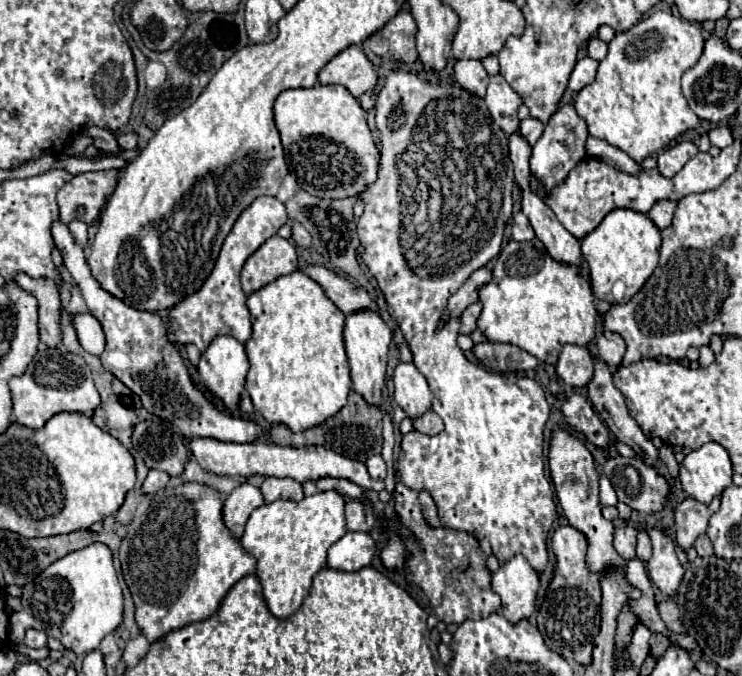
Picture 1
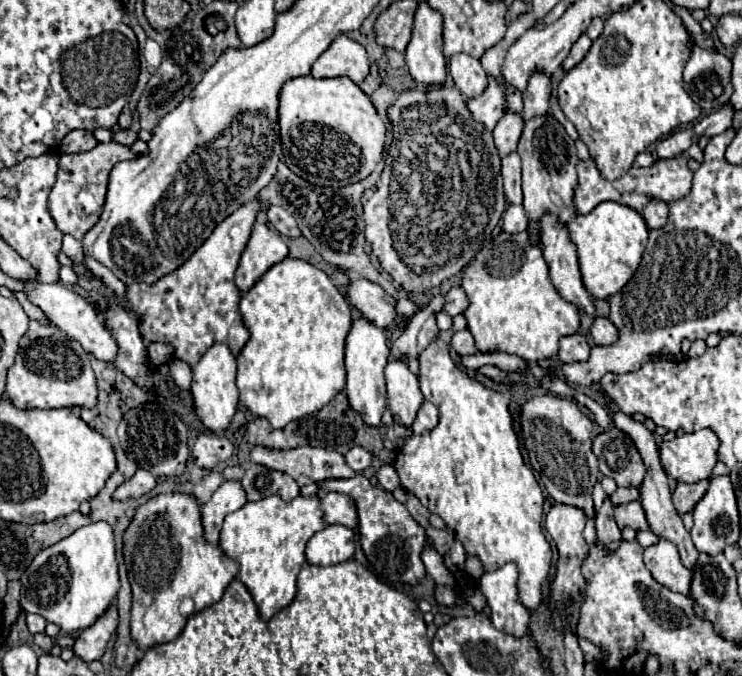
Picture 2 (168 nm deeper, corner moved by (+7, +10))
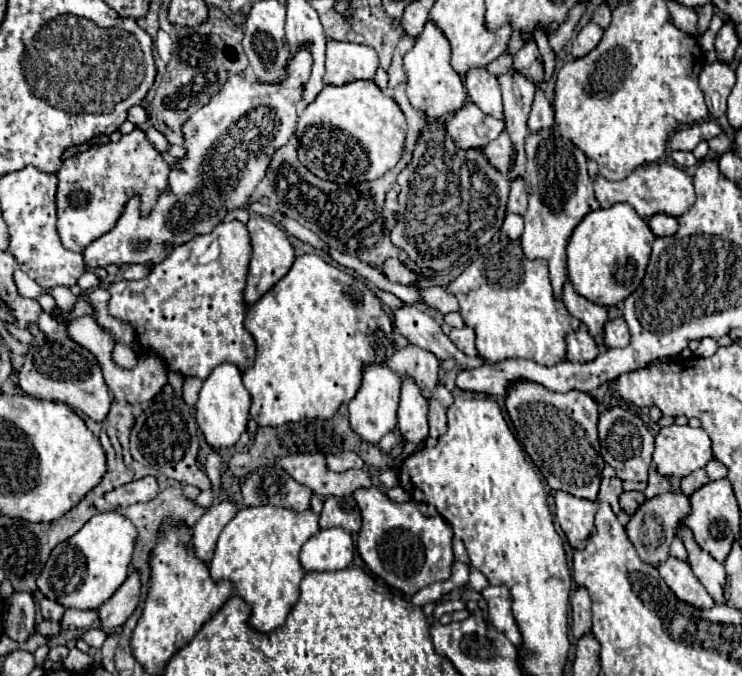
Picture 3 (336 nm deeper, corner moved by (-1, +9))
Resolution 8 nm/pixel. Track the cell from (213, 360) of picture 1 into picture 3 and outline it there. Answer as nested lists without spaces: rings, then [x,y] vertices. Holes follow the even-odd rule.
[[[229,362],[219,364],[209,374],[209,378],[203,382],[203,388],[199,392],[199,402],[195,406],[197,408],[197,424],[199,424],[201,432],[205,434],[207,444],[211,448],[233,446],[239,440],[239,436],[243,434],[243,430],[247,428],[249,406],[251,406],[251,398],[241,382],[239,368],[235,364],[229,364]]]

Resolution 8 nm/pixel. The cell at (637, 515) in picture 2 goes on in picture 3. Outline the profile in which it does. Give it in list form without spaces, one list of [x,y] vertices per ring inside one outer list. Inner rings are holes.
[[[623,492],[623,494],[621,494],[621,506],[623,506],[623,510],[625,510],[629,516],[633,516],[643,502],[645,502],[643,492]]]

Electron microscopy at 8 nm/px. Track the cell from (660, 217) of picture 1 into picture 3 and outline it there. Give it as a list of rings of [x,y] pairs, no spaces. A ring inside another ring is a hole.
[[[655,214],[655,216],[649,218],[649,228],[653,230],[655,236],[675,234],[675,230],[677,230],[677,218],[667,216],[667,214]]]

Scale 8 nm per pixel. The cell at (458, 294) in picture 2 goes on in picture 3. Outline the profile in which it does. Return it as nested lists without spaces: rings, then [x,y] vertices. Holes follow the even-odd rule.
[[[433,286],[433,288],[427,288],[427,290],[421,290],[423,294],[423,302],[433,308],[433,310],[439,310],[441,314],[449,314],[449,312],[459,312],[459,302],[457,298],[441,288],[441,286]]]

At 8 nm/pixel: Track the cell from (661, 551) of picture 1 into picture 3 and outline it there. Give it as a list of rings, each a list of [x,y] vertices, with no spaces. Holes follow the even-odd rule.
[[[669,556],[663,564],[659,564],[657,570],[665,580],[665,584],[683,602],[689,602],[691,606],[701,606],[701,608],[709,608],[715,604],[709,592],[705,590],[705,586],[701,586],[701,582],[695,578],[693,570],[689,570],[689,564],[685,560]]]

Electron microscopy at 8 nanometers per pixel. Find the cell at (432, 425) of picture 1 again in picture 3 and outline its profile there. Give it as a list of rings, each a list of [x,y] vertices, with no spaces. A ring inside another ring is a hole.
[[[429,400],[429,438],[439,438],[447,430],[445,408],[437,400]]]

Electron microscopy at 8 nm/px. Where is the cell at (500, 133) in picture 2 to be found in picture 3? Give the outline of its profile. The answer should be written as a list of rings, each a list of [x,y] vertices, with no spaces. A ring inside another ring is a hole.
[[[505,130],[493,142],[489,142],[485,146],[485,156],[489,158],[489,162],[493,162],[493,166],[497,166],[497,170],[501,170],[505,176],[509,176],[509,170],[511,170],[513,158],[515,158],[515,146]]]

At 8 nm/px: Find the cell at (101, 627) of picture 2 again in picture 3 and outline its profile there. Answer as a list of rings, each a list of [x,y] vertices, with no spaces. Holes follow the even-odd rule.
[[[131,572],[131,576],[121,584],[121,588],[97,610],[101,630],[107,636],[115,634],[115,628],[123,626],[127,622],[127,618],[133,614],[133,610],[139,602],[139,592],[141,592],[139,574]]]

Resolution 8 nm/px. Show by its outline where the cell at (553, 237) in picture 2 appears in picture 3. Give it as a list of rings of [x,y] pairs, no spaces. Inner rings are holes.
[[[571,280],[565,282],[565,286],[563,286],[563,296],[561,296],[561,298],[563,298],[567,310],[569,310],[577,320],[581,320],[593,336],[603,330],[603,324],[607,322],[607,308],[603,308],[603,306],[599,306],[599,304],[593,304],[593,302],[589,302],[587,298],[583,298],[581,294],[577,294],[577,290],[575,290],[573,284],[571,284]]]

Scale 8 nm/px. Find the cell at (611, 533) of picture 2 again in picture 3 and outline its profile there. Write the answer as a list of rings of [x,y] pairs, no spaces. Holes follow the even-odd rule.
[[[603,478],[601,480],[601,490],[599,490],[599,500],[609,502],[613,508],[613,514],[621,512],[619,506],[619,496],[621,496],[623,488],[621,488],[621,480],[619,478]]]

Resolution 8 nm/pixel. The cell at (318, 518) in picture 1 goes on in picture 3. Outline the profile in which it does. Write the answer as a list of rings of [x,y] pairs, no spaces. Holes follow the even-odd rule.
[[[281,506],[241,508],[223,528],[215,556],[209,564],[213,580],[231,580],[241,598],[251,606],[249,624],[259,632],[273,632],[285,624],[287,614],[299,600],[299,584],[305,568],[299,560],[303,544],[319,532],[319,514],[311,508],[297,512]]]

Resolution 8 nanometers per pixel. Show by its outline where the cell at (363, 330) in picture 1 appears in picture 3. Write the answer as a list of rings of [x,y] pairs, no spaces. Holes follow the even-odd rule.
[[[385,362],[365,364],[363,380],[357,396],[349,402],[349,422],[353,430],[367,442],[379,442],[387,432],[397,426],[397,404],[399,404],[401,376],[393,372]]]

